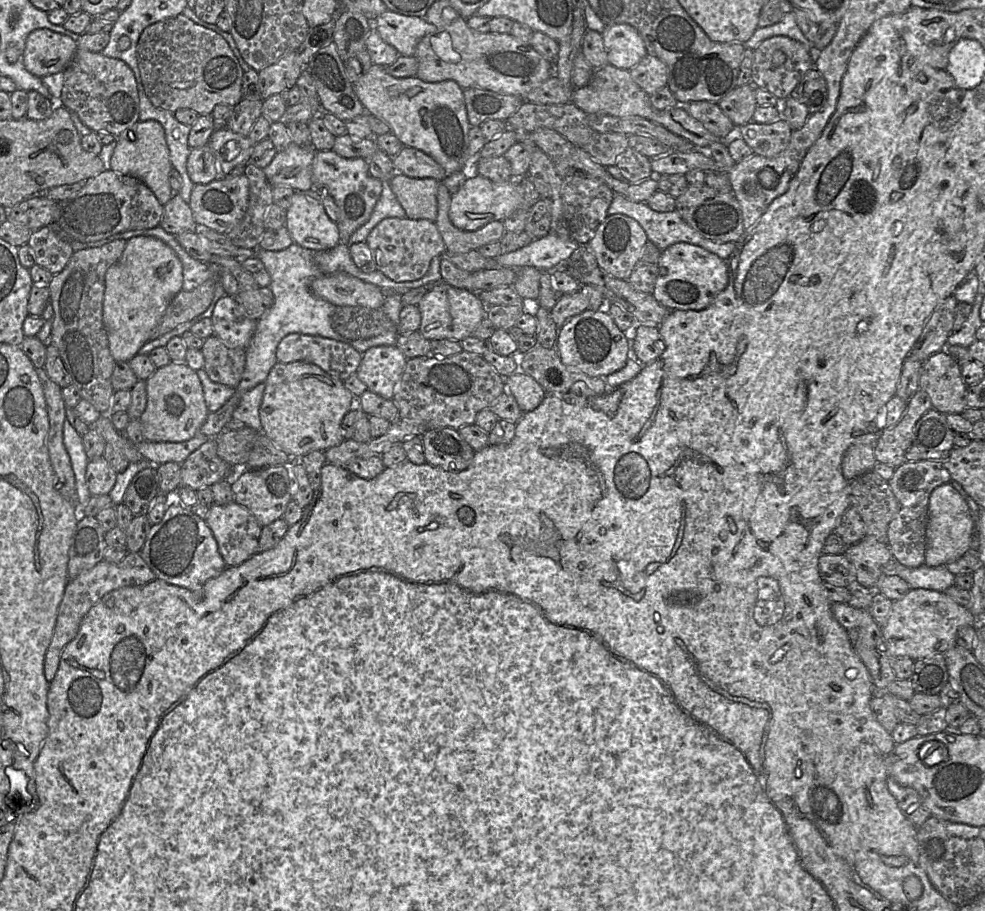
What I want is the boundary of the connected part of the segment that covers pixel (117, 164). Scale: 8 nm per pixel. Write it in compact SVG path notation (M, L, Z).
M155 120L139 121L116 138L110 160L111 171L141 180L164 206L176 193L171 189L169 173L173 168L162 125Z

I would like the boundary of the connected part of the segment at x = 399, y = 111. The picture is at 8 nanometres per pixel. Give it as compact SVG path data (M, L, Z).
M373 64L353 83L365 112L384 120L404 146L431 156L447 175L465 169L471 126L467 119L464 89L453 80L424 82L416 76L395 78L386 72L385 67Z

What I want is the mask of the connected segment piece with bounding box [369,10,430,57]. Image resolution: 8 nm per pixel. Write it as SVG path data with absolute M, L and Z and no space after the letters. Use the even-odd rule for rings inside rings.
M387 10L372 21L381 38L401 56L413 56L419 41L430 33L430 24L417 16Z

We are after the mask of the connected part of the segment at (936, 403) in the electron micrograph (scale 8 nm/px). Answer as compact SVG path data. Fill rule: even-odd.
M946 349L924 362L919 387L929 395L933 408L941 413L961 414L967 407L968 385L963 380L961 364Z

